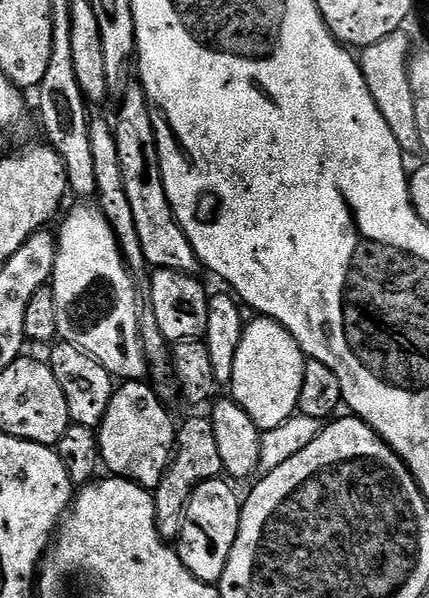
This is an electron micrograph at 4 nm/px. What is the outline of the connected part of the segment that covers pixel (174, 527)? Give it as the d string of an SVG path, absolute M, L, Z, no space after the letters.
M211 418L188 419L179 424L176 433L176 446L171 463L165 471L162 481L154 489L154 517L161 540L179 540L186 509L194 489L206 481L217 478L224 471L222 453L218 453L218 440L214 438Z

